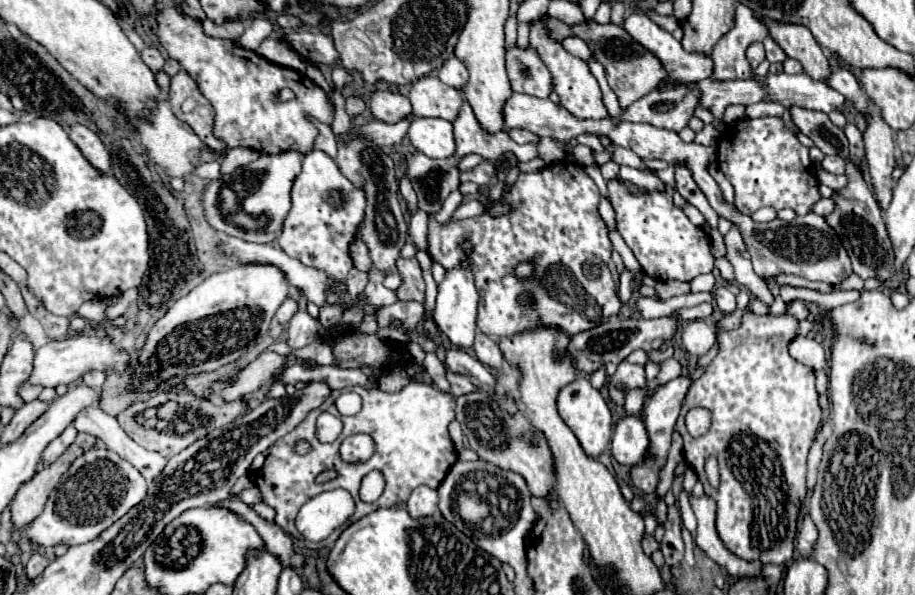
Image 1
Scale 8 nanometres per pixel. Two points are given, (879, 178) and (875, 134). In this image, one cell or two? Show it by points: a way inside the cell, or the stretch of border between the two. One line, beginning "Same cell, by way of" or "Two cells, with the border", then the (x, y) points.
Same cell, by way of (874, 156)

